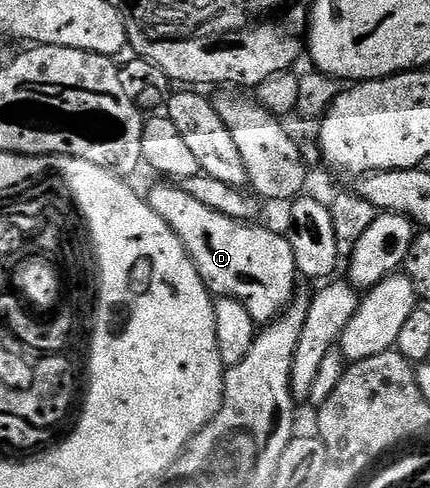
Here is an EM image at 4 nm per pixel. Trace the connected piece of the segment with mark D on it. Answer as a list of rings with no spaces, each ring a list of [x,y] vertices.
[[[157,183],[161,184],[155,185],[147,192],[151,210],[155,210],[155,214],[159,214],[159,218],[163,218],[167,226],[171,226],[171,230],[175,230],[179,242],[183,242],[187,254],[199,270],[199,278],[203,278],[210,293],[217,298],[238,300],[247,310],[247,314],[251,314],[254,325],[272,324],[289,307],[289,302],[298,287],[296,284],[297,280],[299,281],[299,273],[295,266],[295,254],[291,254],[288,239],[282,233],[280,236],[269,228],[260,228],[260,223],[242,222],[227,214],[219,214],[219,210],[211,210],[211,206],[203,206],[203,202],[191,198],[191,194],[184,192],[176,183]]]

